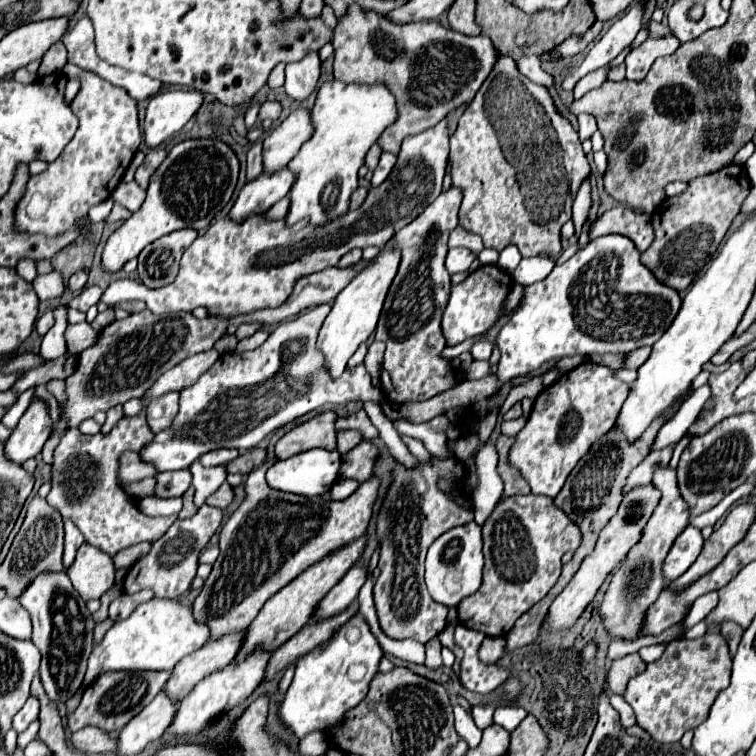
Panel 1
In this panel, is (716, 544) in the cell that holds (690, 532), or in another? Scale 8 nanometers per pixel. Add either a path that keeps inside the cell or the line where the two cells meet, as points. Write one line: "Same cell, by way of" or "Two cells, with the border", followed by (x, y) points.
Two cells, with the border (671, 581), (683, 576), (684, 572), (687, 572), (688, 568), (692, 567), (692, 564), (696, 562), (698, 556), (702, 553), (705, 539)

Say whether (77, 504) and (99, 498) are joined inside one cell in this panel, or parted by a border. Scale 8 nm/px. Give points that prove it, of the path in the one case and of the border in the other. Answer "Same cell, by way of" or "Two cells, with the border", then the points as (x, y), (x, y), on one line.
Same cell, by way of (87, 500)

